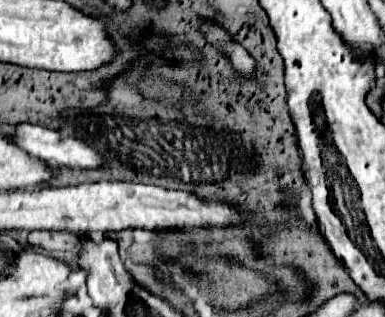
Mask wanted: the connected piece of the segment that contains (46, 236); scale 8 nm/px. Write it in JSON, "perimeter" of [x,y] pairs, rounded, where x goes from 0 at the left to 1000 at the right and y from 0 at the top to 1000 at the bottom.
{"perimeter":[[[83,729],[73,767],[83,779],[109,779],[119,792],[182,792],[208,773],[208,735],[182,729]]]}

